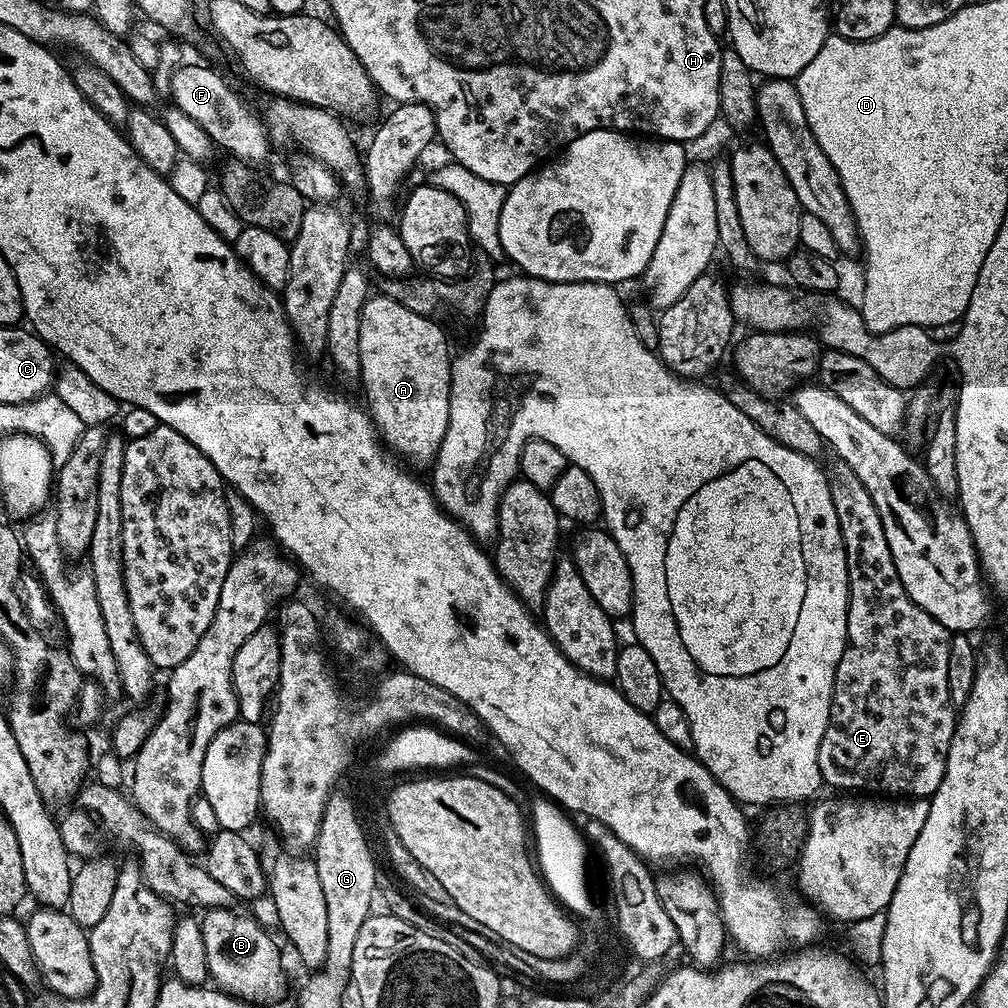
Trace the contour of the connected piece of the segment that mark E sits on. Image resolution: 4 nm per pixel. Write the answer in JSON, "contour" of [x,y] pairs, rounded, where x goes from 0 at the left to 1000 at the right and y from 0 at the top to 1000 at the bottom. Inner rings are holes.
{"contour":[[[831,454],[825,461],[820,461],[821,481],[827,494],[827,506],[831,510],[831,522],[835,526],[835,538],[839,546],[839,562],[841,563],[841,639],[837,642],[835,653],[829,662],[827,685],[825,686],[825,703],[819,720],[819,728],[815,728],[815,736],[812,740],[812,764],[814,775],[825,782],[833,782],[838,787],[872,788],[877,792],[924,792],[931,784],[937,771],[938,756],[942,748],[942,736],[946,732],[946,724],[950,713],[949,703],[942,692],[942,681],[938,677],[938,665],[942,665],[942,637],[945,628],[931,617],[915,601],[911,601],[901,592],[895,577],[891,573],[891,565],[887,562],[887,554],[883,550],[883,542],[879,538],[879,526],[875,526],[875,514],[871,514],[871,506],[855,478],[851,478],[851,470],[839,462]]]}

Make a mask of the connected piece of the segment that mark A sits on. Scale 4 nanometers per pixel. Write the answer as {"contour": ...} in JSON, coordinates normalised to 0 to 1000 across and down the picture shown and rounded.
{"contour":[[[378,292],[370,293],[359,304],[355,347],[357,381],[361,385],[362,395],[365,396],[363,405],[373,421],[378,438],[406,461],[424,461],[432,453],[433,447],[438,442],[446,411],[446,375],[450,353],[449,350],[444,350],[444,337],[431,318],[433,317],[405,308],[399,300],[389,299],[387,295]]]}

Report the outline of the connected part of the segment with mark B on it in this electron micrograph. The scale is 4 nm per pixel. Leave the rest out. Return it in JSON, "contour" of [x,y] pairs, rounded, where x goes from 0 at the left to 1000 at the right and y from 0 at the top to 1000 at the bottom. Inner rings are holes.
{"contour":[[[233,900],[207,901],[198,913],[207,969],[215,981],[235,992],[244,992],[250,998],[270,996],[282,984],[282,956],[278,953],[278,944],[256,914],[234,904]]]}

